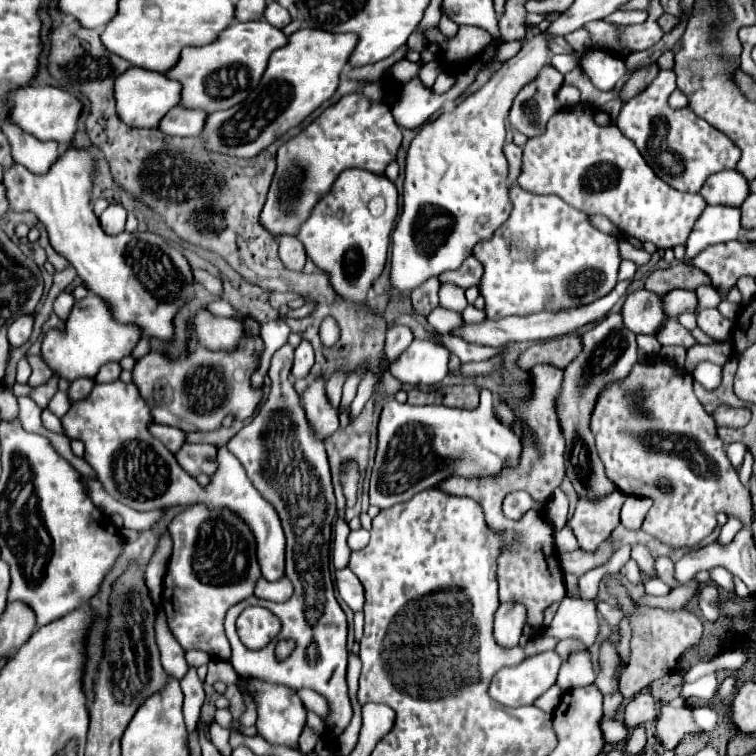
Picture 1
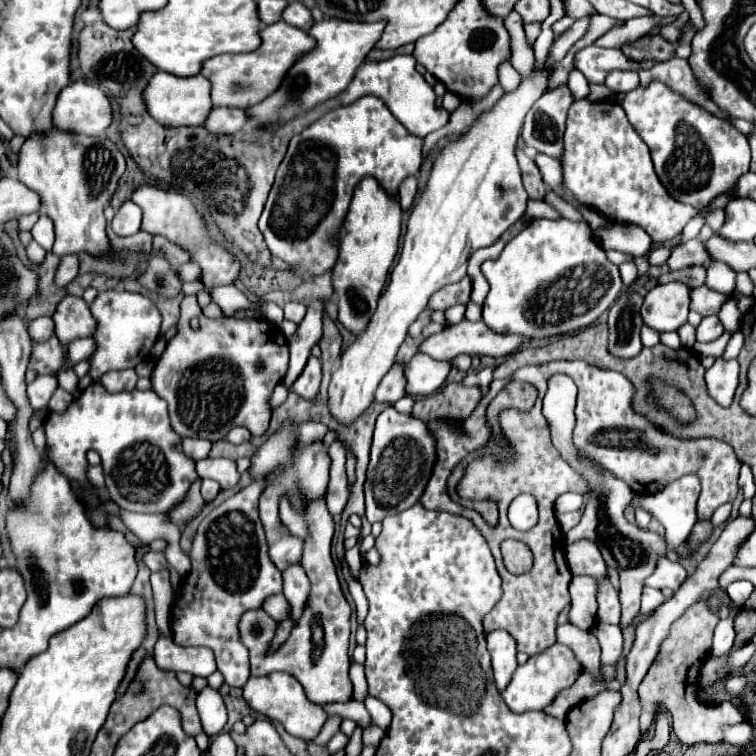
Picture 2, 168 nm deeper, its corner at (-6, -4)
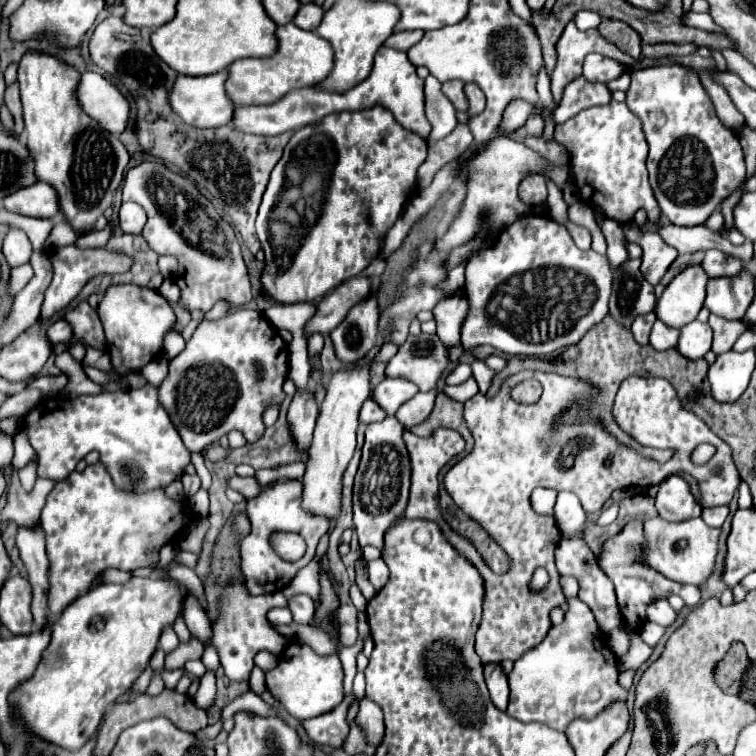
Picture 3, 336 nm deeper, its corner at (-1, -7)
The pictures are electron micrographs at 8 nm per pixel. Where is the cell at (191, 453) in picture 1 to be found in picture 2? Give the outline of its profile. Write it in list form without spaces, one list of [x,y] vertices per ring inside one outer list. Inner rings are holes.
[[[202,459],[196,461],[198,477],[208,477],[220,483],[222,489],[232,489],[240,481],[240,473],[236,471],[236,463],[232,459]]]

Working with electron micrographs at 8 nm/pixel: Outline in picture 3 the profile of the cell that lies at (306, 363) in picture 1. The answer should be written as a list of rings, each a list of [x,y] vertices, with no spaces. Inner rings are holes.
[[[311,390],[295,392],[295,396],[291,400],[291,406],[289,406],[287,420],[289,420],[289,426],[291,426],[291,432],[293,432],[295,440],[299,442],[299,446],[303,450],[311,442],[317,412],[319,412],[319,402],[317,402],[317,398]]]

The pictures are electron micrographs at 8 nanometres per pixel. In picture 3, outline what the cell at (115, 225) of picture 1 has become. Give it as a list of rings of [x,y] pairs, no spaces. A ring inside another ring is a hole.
[[[135,202],[121,204],[119,210],[119,228],[123,234],[141,234],[145,224],[145,212]]]

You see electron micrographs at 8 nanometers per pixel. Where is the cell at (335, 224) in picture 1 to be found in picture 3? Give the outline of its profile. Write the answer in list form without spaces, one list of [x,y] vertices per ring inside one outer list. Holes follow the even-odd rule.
[[[371,290],[369,296],[359,300],[341,320],[341,324],[329,334],[335,352],[343,362],[351,364],[359,360],[359,356],[363,356],[363,352],[377,342],[379,314],[377,292]]]

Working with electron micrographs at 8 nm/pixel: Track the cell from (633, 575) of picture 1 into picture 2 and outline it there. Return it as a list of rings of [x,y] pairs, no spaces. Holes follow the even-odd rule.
[[[644,587],[644,589],[642,589],[642,615],[652,615],[652,613],[656,611],[656,607],[662,605],[664,601],[666,601],[666,599],[664,599],[662,591]]]

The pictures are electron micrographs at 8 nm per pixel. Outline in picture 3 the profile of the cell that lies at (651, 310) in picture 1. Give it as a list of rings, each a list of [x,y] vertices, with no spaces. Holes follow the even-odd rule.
[[[701,266],[687,268],[675,276],[655,304],[657,318],[675,330],[681,330],[685,324],[697,318],[697,312],[703,308],[707,274]]]

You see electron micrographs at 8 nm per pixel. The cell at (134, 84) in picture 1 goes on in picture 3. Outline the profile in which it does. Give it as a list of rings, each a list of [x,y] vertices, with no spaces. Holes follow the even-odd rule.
[[[215,72],[207,76],[177,76],[173,82],[173,88],[167,92],[167,102],[173,114],[177,114],[185,124],[195,128],[219,128],[231,122],[233,116],[233,104],[227,100],[223,92],[223,80],[227,80],[227,72]]]

